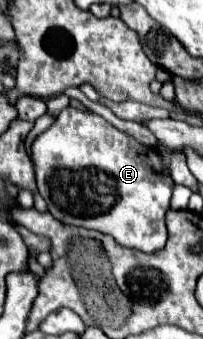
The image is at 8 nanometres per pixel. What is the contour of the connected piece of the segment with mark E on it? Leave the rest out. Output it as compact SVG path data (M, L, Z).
M66 107L50 129L32 141L32 161L38 191L48 203L48 211L58 221L112 235L120 245L146 253L160 251L166 245L166 213L170 209L174 181L170 169L164 167L160 153L152 147L146 147L132 135L116 129L94 111Z

